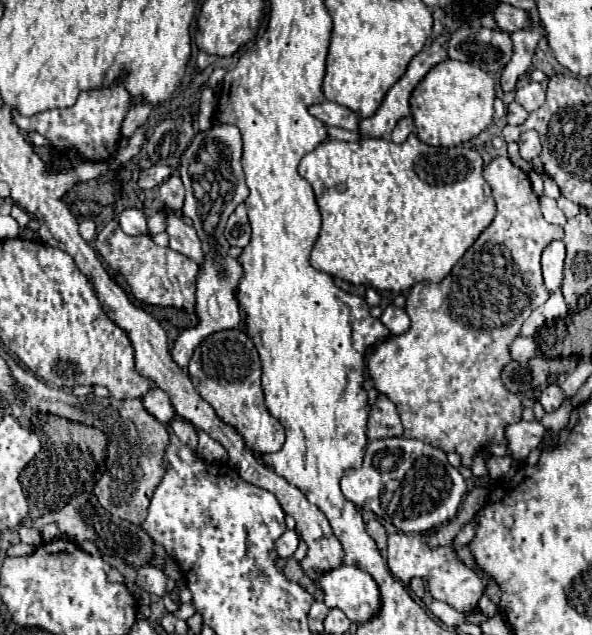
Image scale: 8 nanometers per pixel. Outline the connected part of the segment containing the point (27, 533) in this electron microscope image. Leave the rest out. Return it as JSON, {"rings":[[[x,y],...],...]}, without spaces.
{"rings":[[[21,524],[21,526],[17,528],[17,534],[19,534],[19,538],[21,538],[23,544],[31,544],[31,546],[39,546],[39,544],[41,544],[39,532],[33,530],[33,528],[29,528],[29,526],[25,526],[25,524]]]}

